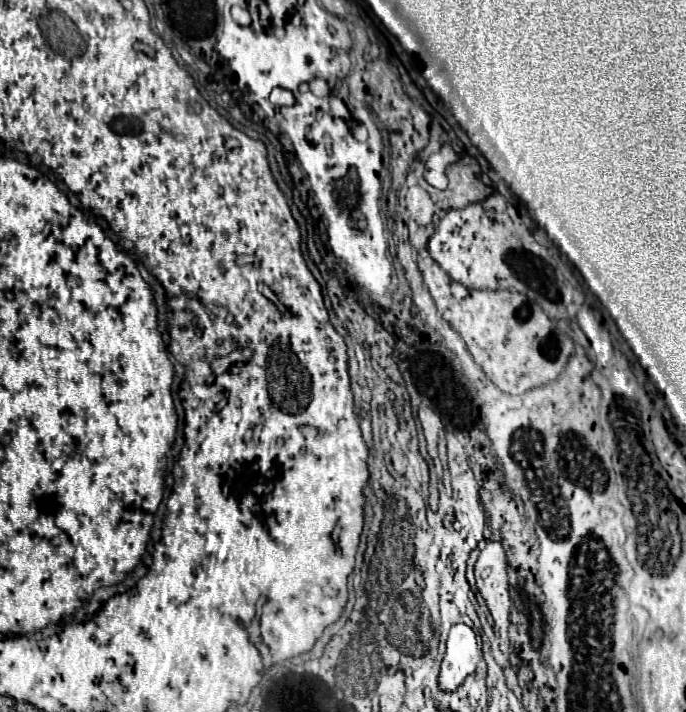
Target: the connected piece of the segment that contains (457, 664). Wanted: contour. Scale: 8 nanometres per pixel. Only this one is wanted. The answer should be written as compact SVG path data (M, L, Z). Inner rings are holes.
M455 624L447 638L447 650L441 662L437 686L441 692L455 692L463 680L475 672L481 660L481 648L475 632L465 624Z

